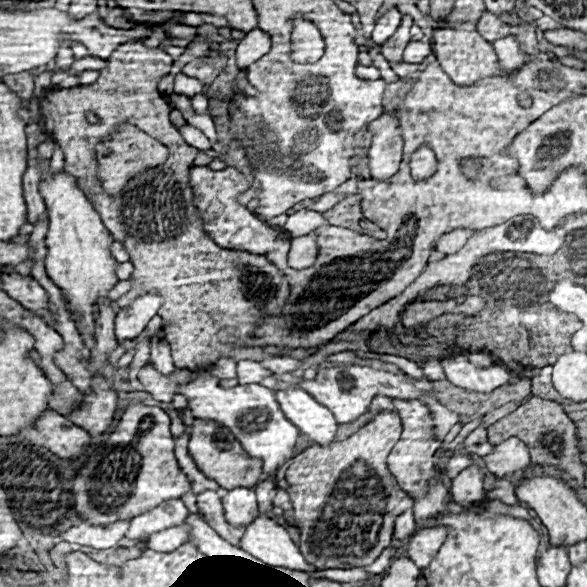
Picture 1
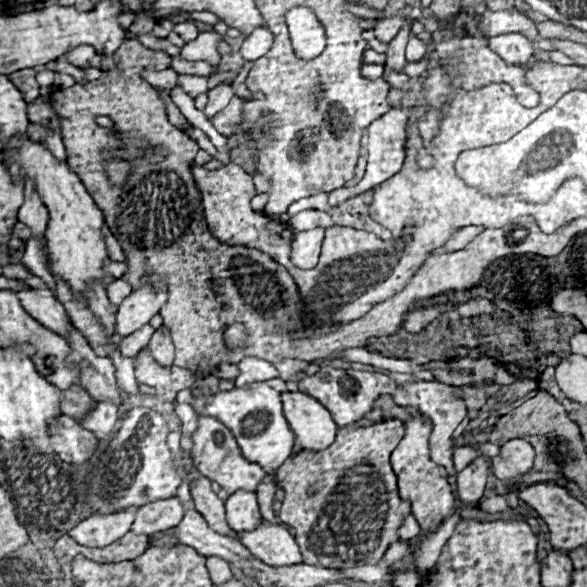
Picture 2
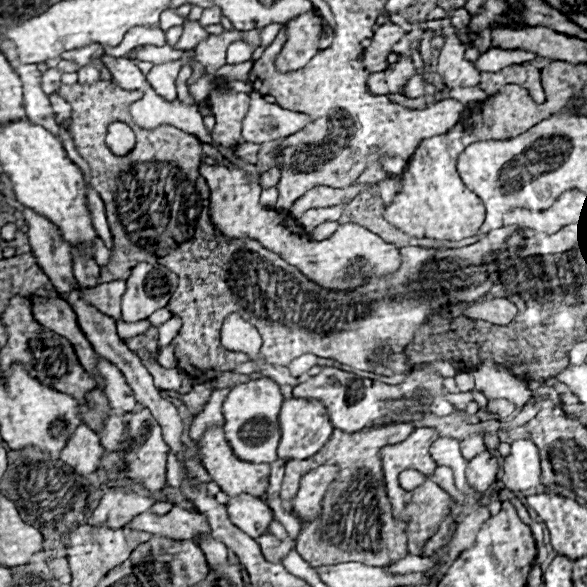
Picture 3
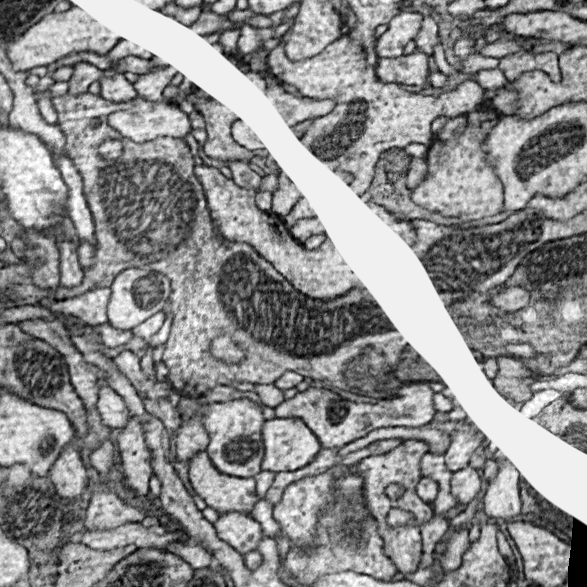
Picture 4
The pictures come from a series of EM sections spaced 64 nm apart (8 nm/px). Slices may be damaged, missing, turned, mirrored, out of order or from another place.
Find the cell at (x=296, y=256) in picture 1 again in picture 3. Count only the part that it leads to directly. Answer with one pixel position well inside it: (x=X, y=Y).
(x=322, y=232)

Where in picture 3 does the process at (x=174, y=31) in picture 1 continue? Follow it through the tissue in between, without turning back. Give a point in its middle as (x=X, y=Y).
(x=192, y=33)

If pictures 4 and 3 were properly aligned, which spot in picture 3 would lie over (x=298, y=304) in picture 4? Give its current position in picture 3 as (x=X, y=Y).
(x=314, y=288)

